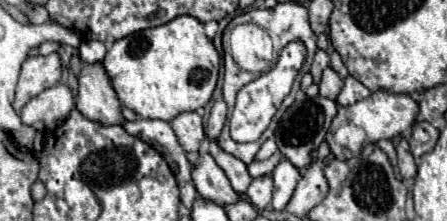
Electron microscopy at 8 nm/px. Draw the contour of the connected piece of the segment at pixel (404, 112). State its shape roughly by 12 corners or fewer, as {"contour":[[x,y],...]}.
{"contour":[[383,90],[347,106],[369,142],[413,126],[419,104]]}

